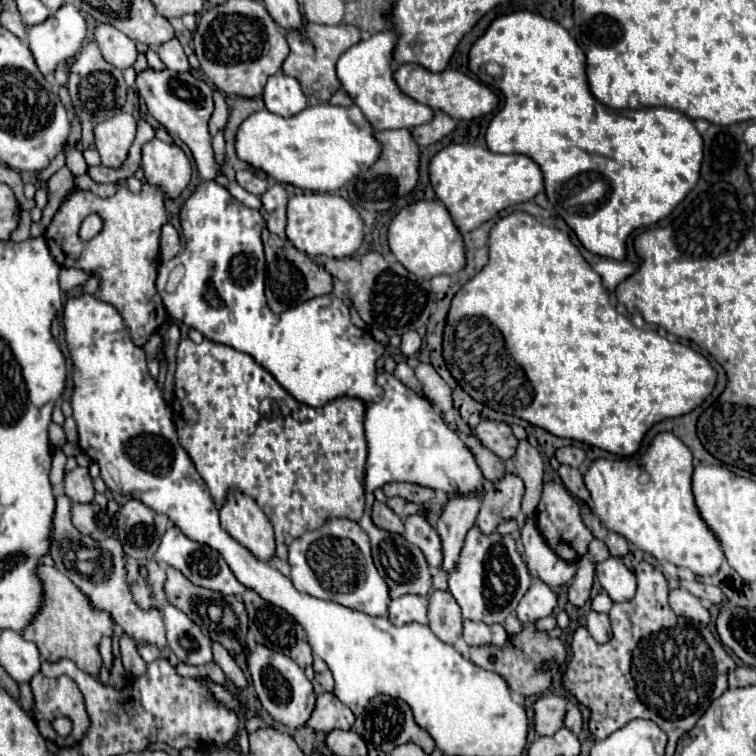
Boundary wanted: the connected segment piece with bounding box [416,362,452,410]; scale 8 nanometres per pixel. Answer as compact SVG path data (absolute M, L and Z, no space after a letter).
M422 362L416 368L416 378L422 384L422 392L424 396L438 408L438 410L450 410L452 408L452 390L450 386L438 376L438 372Z

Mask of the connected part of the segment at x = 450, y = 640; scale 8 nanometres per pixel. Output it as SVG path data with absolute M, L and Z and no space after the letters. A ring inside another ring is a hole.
M432 592L428 602L430 630L446 644L454 644L462 636L462 612L450 592Z

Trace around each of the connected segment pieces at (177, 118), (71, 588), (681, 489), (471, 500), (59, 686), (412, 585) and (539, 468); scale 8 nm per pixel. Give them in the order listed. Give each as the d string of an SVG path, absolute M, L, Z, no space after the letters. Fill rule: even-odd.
M146 68L144 72L136 74L136 90L144 98L148 112L170 132L176 134L194 154L198 174L202 182L210 182L216 178L218 168L214 164L214 152L210 144L210 132L208 132L208 118L214 110L212 102L212 88L204 82L194 78L192 74L186 74L186 80L180 78L180 72L174 70L152 70Z
M40 564L36 568L36 574L42 582L42 606L22 636L38 646L44 660L58 660L66 656L76 662L78 668L96 676L98 666L102 666L102 658L98 664L98 642L102 636L112 636L114 628L110 614L94 610L88 598L54 566Z
M672 432L656 434L640 456L594 460L584 474L584 484L592 498L592 510L602 524L612 532L622 534L640 550L652 554L660 571L664 565L669 569L670 565L676 564L686 566L700 576L718 572L724 554L716 536L698 516L694 504L692 454Z
M484 490L472 496L456 496L456 498L450 498L448 504L444 506L444 512L436 526L442 540L442 554L444 554L442 570L444 572L452 572L458 566L464 538L468 530L476 524L482 494Z
M42 672L34 674L34 678L30 680L30 688L32 688L32 694L34 694L34 706L32 706L32 712L34 712L34 720L36 720L36 726L40 730L40 734L52 742L56 742L60 748L68 748L68 746L74 746L82 740L82 736L88 732L90 728L90 716L88 716L88 710L86 710L86 704L84 704L84 696L80 692L80 688L74 684L74 680L70 680L68 676L58 676L58 678L46 678ZM58 716L68 716L74 724L70 736L62 738L54 732L52 728L52 720L58 718Z
M368 492L366 494L366 510L364 510L364 516L360 518L358 524L370 536L370 542L372 542L372 558L374 558L374 564L376 564L380 576L384 578L384 582L390 588L390 598L400 598L404 594L420 594L420 596L426 596L428 590L432 588L432 578L430 578L428 564L426 564L422 552L418 548L414 548L414 544L410 544L400 534L392 534L388 530L378 528L372 522L372 518L370 518L372 504L374 504L374 494Z
M520 440L518 450L514 454L514 466L518 470L518 476L522 478L526 486L526 494L522 500L522 518L536 512L536 506L542 496L542 478L544 478L544 462L536 448L528 444L528 440Z

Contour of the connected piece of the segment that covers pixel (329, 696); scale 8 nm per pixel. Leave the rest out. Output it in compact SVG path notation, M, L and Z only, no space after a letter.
M320 692L316 706L306 726L316 732L328 732L334 728L348 730L354 724L354 714L332 692Z

